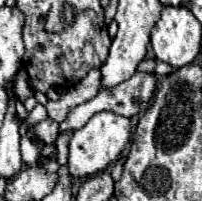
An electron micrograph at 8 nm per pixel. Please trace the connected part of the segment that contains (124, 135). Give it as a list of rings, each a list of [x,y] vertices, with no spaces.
[[[110,111],[96,113],[82,129],[74,131],[74,137],[70,139],[70,155],[68,155],[70,175],[72,177],[90,177],[90,175],[104,171],[108,165],[112,165],[124,151],[126,143],[130,141],[130,129],[132,129],[132,123],[128,117],[122,117],[122,115],[110,113]]]

